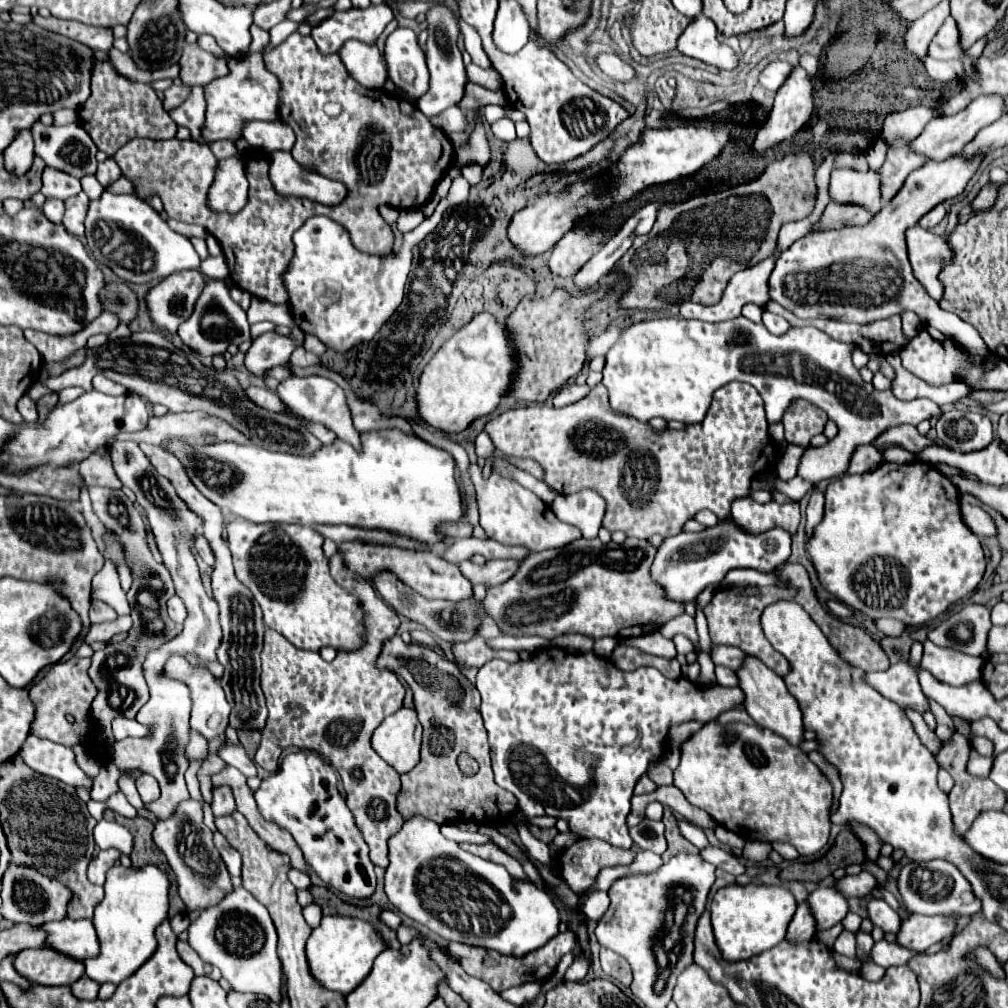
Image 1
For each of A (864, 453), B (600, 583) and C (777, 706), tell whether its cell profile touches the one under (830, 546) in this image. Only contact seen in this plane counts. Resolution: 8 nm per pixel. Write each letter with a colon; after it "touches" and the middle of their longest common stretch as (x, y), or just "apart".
A: touches (864, 471)
B: apart
C: apart

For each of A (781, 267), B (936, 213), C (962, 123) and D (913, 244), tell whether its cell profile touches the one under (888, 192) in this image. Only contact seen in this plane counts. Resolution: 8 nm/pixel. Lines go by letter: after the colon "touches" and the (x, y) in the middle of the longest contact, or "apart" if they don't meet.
A: touches (903, 183)
B: apart
C: touches (915, 152)
D: apart

